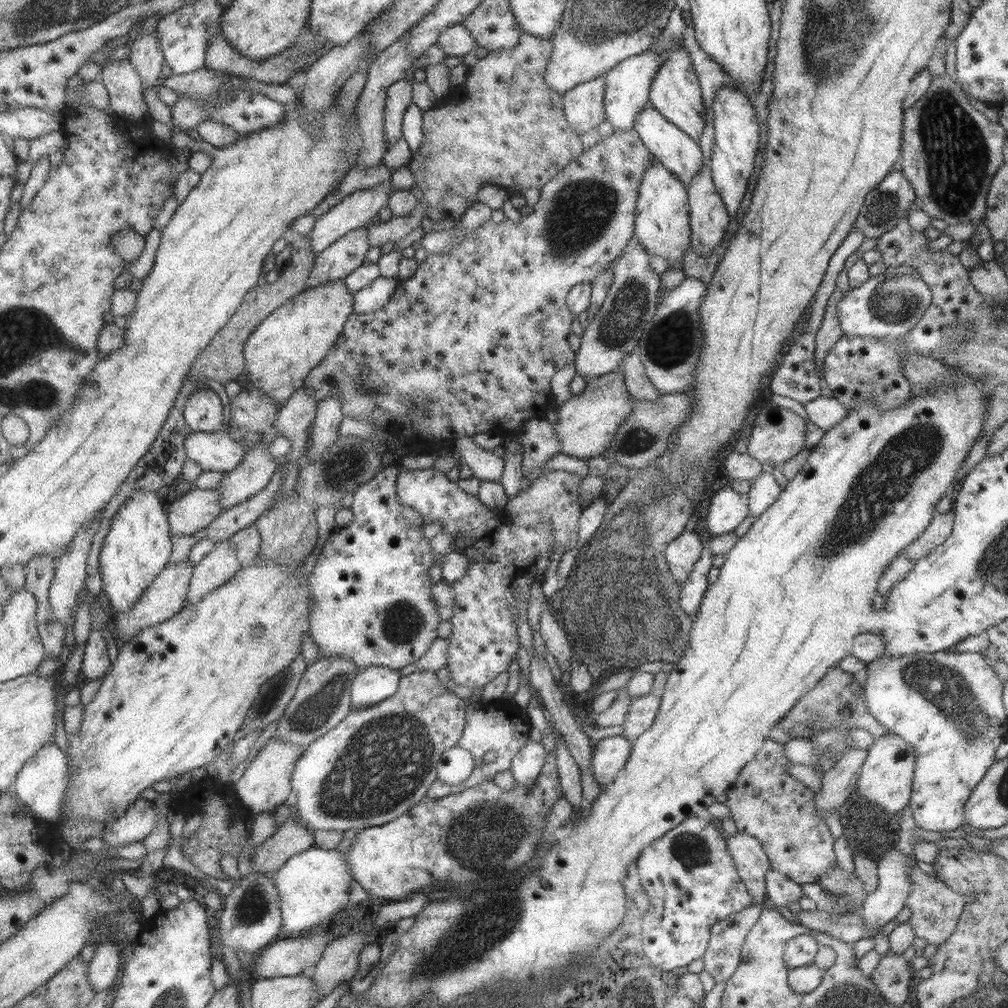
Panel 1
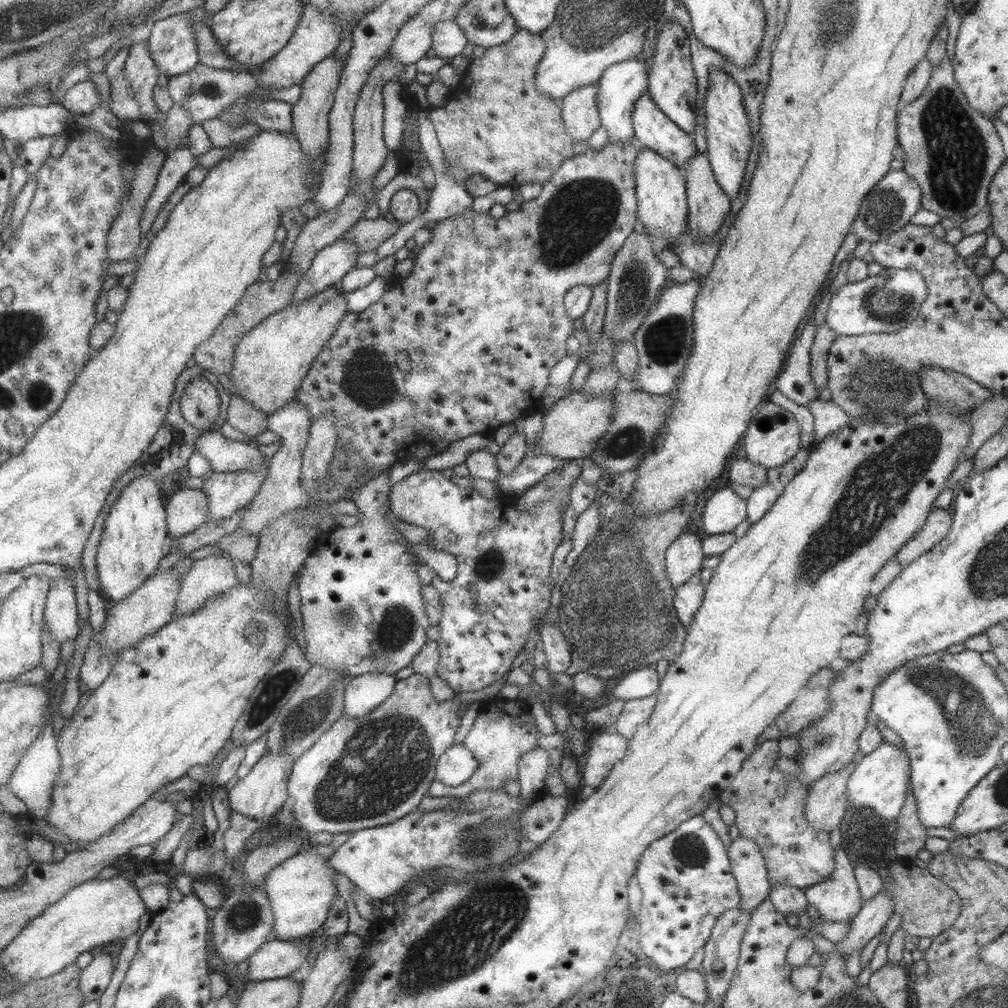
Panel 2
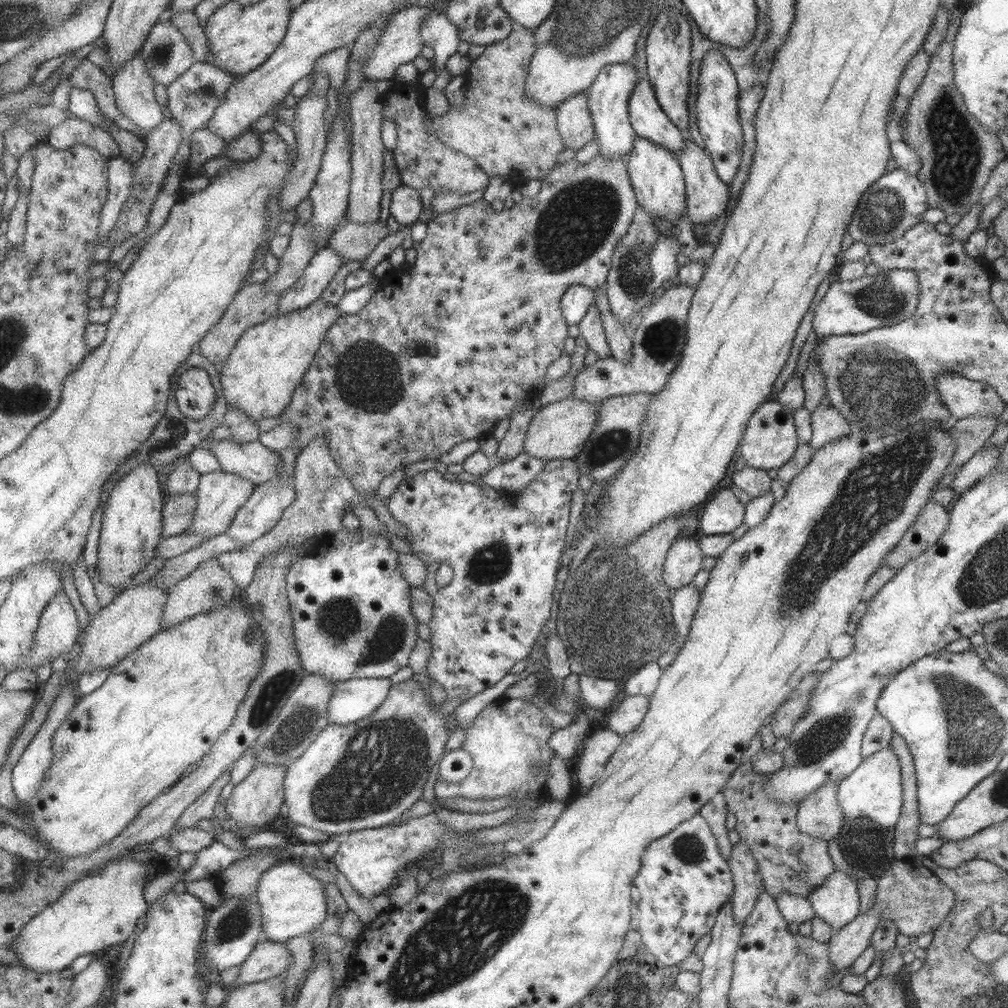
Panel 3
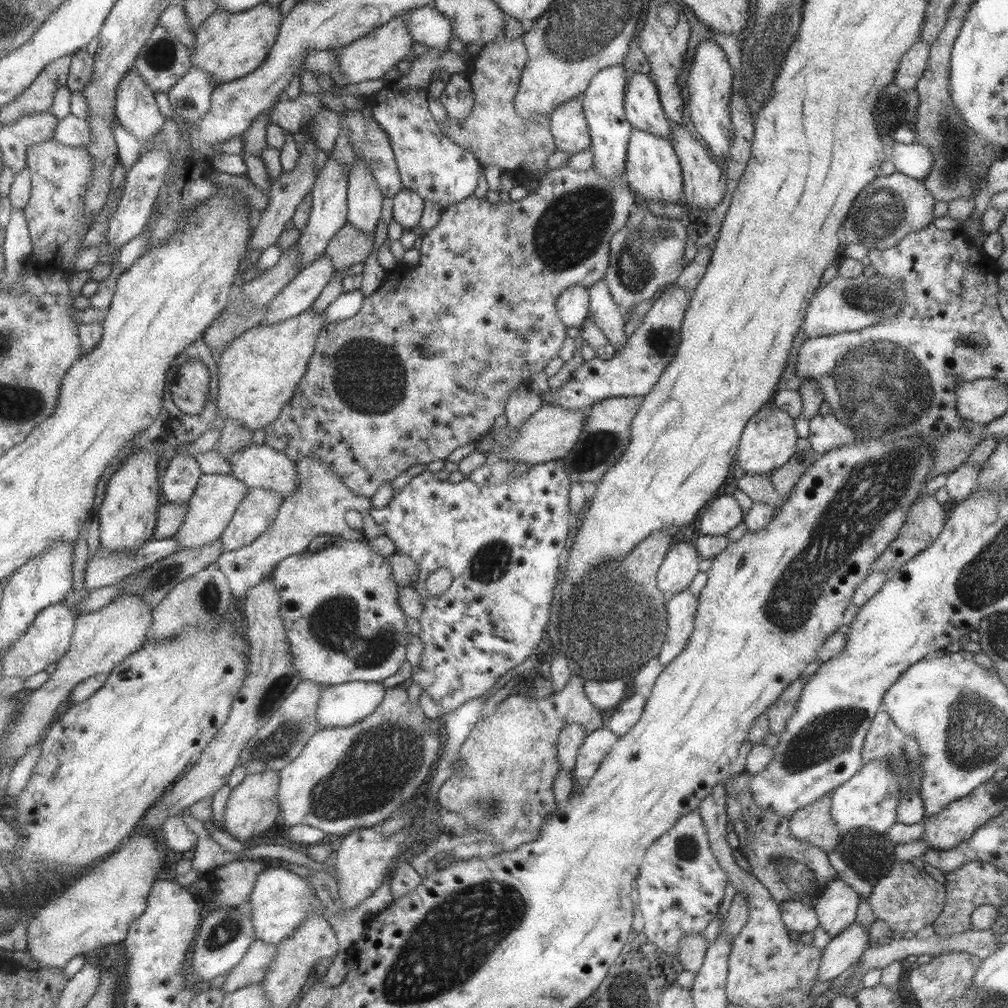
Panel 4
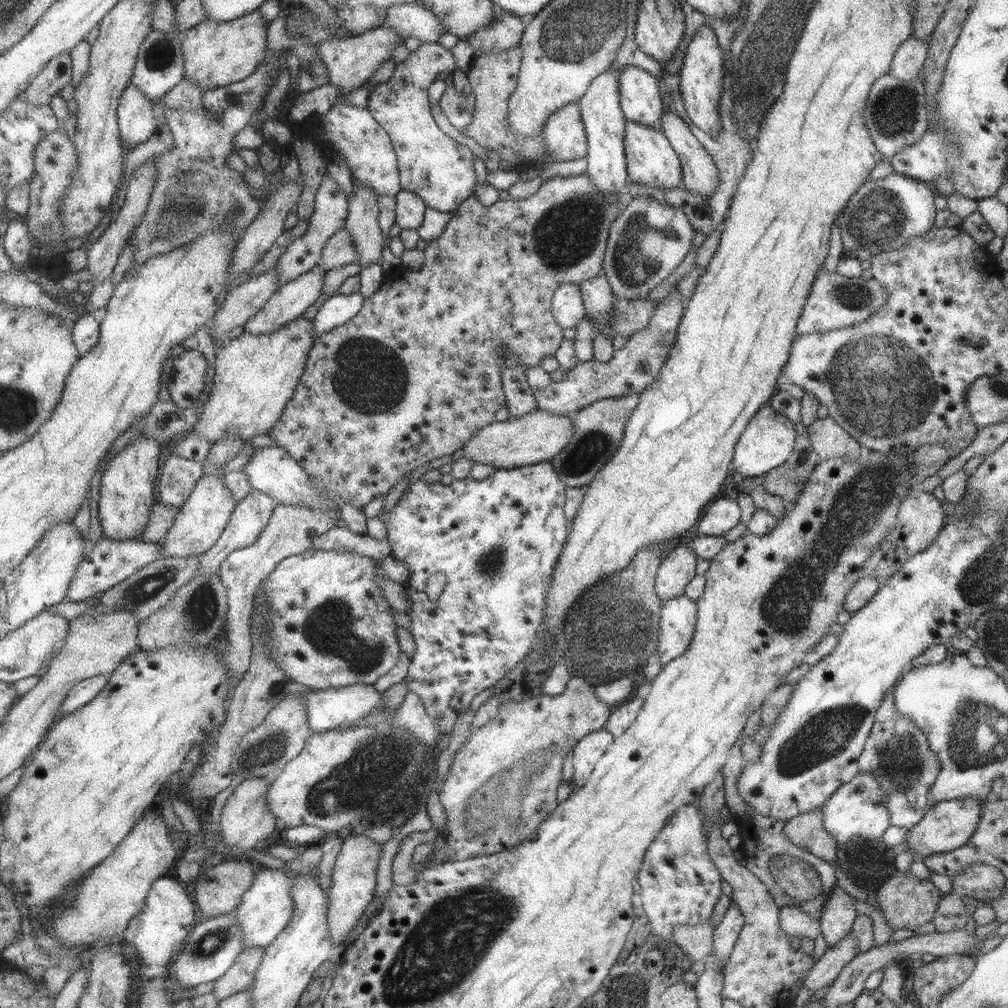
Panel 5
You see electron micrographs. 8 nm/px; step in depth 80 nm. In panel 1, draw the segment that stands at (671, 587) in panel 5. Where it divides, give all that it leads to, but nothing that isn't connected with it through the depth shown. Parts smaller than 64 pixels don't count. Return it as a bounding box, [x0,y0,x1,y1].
[664,531,702,583]

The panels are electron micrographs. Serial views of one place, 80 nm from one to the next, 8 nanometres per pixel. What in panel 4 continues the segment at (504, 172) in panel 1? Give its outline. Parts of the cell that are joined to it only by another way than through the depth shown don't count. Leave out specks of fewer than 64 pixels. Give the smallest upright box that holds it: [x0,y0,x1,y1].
[326,36,556,271]

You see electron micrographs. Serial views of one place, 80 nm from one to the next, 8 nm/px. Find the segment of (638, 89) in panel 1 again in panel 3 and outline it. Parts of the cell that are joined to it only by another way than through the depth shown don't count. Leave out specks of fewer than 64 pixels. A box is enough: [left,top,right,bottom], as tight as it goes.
[587,62,640,159]

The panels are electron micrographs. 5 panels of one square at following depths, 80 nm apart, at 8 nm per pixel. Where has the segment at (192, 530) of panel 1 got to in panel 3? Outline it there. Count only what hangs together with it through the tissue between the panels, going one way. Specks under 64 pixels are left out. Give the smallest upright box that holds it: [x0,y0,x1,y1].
[164,494,198,538]

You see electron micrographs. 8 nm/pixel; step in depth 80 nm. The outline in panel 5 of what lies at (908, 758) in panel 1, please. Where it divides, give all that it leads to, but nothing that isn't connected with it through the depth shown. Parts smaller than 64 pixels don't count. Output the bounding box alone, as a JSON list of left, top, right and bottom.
[822,773,890,844]

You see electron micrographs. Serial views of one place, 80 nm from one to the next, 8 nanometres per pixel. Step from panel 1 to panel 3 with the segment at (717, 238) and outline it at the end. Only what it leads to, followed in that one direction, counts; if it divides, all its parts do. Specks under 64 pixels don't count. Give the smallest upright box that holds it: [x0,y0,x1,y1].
[677,131,729,224]

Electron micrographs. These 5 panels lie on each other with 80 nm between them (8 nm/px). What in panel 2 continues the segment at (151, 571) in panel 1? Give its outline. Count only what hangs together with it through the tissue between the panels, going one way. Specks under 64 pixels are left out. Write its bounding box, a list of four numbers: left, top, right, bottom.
[98,476,174,603]

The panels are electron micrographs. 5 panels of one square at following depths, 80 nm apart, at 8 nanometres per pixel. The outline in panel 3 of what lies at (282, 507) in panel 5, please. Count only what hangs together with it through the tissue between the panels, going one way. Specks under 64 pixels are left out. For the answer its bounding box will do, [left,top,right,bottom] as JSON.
[218,435,410,590]

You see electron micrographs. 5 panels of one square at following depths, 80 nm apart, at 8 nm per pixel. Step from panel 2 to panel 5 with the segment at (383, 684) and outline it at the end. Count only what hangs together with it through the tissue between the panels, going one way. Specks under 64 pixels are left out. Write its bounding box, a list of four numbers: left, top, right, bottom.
[308,683,382,733]

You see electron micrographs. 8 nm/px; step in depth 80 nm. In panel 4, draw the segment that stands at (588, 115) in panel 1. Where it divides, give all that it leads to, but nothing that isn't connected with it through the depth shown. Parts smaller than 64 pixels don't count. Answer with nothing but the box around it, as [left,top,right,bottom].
[548,97,591,156]

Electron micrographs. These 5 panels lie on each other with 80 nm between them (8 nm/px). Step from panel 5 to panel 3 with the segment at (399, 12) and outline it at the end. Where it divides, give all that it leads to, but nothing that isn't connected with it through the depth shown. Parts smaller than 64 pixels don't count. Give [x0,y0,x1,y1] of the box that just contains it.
[422,10,462,72]

